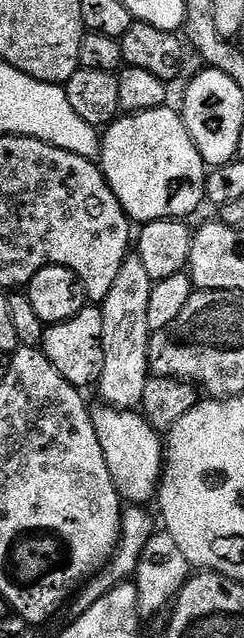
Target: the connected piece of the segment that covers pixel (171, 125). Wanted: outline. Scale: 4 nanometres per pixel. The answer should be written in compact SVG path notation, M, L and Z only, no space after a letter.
M167 105L141 114L125 113L103 131L100 139L98 165L104 172L108 187L122 204L133 223L157 222L159 218L191 219L191 214L206 202L204 189L208 183L209 167L205 166L183 117Z

